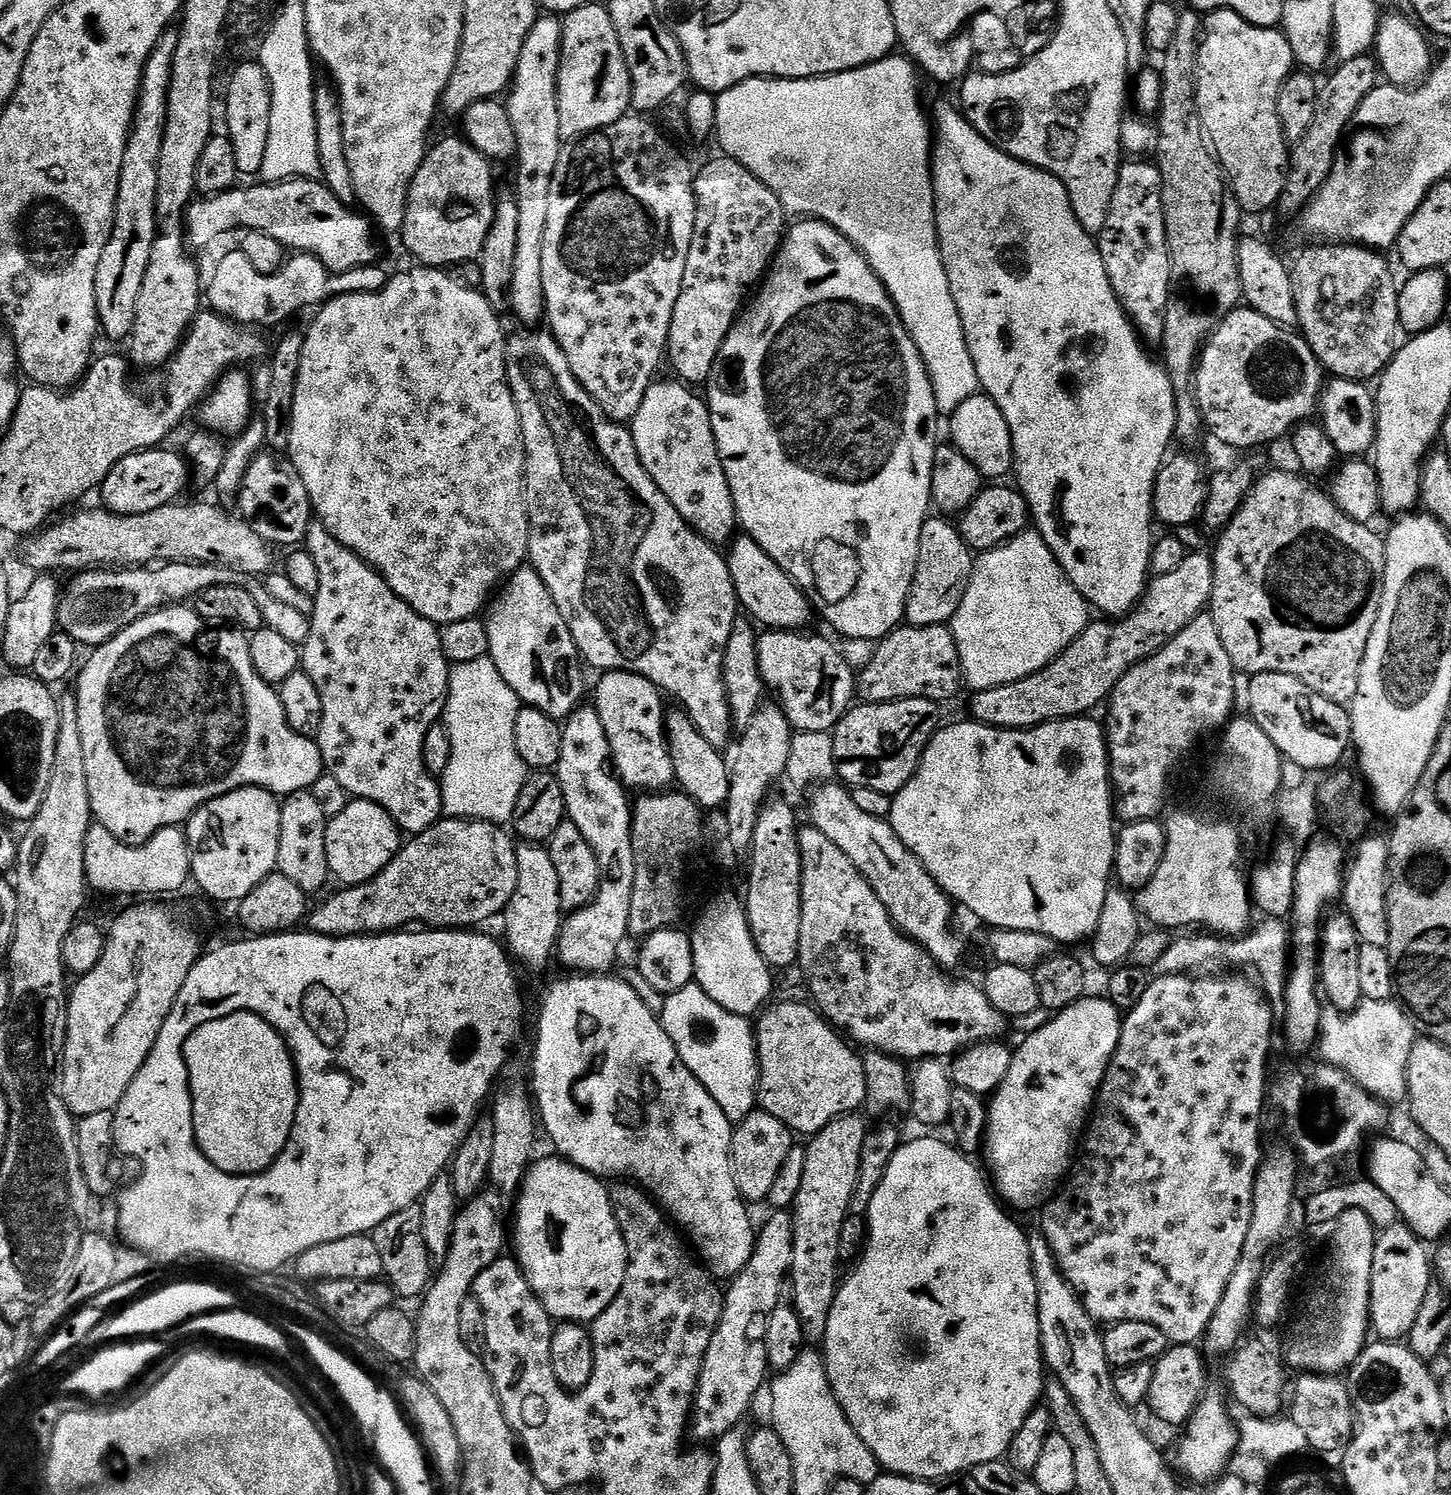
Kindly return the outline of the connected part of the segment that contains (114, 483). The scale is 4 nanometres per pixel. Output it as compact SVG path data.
M168 446L145 448L143 452L135 452L122 458L112 467L102 485L103 507L123 516L158 510L181 499L180 491L184 488L184 479L187 481L189 476L190 465L181 453L179 456L178 453L171 452Z

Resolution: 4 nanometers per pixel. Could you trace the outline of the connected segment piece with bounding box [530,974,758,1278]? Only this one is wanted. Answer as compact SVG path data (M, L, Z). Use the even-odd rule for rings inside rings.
M613 974L564 975L568 976L562 977L561 980L554 981L553 984L545 990L544 997L542 997L540 1000L540 1021L538 1021L536 1024L536 1061L534 1061L532 1064L532 1080L530 1076L530 1092L534 1097L535 1107L538 1109L538 1120L539 1123L543 1125L543 1127L544 1124L546 1127L548 1127L548 1136L550 1139L552 1139L553 1146L557 1148L553 1149L555 1149L555 1151L559 1153L563 1159L569 1160L571 1164L577 1164L579 1168L586 1170L587 1172L591 1172L593 1176L599 1176L601 1178L616 1176L612 1178L623 1178L625 1181L635 1182L637 1185L639 1185L639 1187L643 1188L644 1191L647 1192L648 1195L656 1201L657 1204L660 1205L661 1209L663 1209L663 1211L667 1213L667 1215L671 1217L671 1219L675 1221L677 1225L679 1225L679 1227L682 1229L683 1235L687 1237L687 1239L688 1236L690 1239L692 1239L693 1245L691 1244L691 1247L698 1253L699 1259L703 1261L708 1271L712 1273L713 1277L721 1278L720 1276L725 1276L725 1278L731 1278L738 1275L746 1266L746 1262L750 1262L752 1251L756 1245L756 1237L758 1232L755 1227L752 1229L752 1220L750 1217L748 1217L749 1205L746 1203L744 1197L740 1195L738 1186L734 1182L734 1170L732 1169L732 1134L734 1131L734 1125L726 1118L726 1114L722 1114L722 1106L718 1106L718 1102L714 1102L714 1098L710 1098L710 1094L706 1090L706 1086L702 1086L698 1082L698 1078L694 1078L694 1074L690 1074L690 1070L686 1070L686 1066L682 1062L682 1058L678 1058L678 1050L674 1050L674 1042L670 1042L670 1034L666 1034L666 1030L660 1024L660 1017L654 1011L654 1008L651 1008L651 1006L648 1005L647 1002L644 1001L643 998L640 997L639 994L636 993L635 990L627 984L626 981L619 980L618 977L612 976Z

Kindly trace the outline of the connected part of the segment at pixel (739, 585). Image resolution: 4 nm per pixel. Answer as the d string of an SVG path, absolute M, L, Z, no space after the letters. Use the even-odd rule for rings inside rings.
M737 535L727 549L726 559L739 607L757 625L768 630L804 630L809 627L808 623L814 617L812 601L792 581L792 577L786 574L786 570L782 570L782 566L778 566L778 562L774 562L774 558L770 558L770 554L766 554L766 550L762 550L762 546L758 546L758 542L754 542L751 536Z

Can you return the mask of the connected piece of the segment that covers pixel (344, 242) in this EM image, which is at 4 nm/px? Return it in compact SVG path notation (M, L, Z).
M293 177L291 180L259 183L253 188L236 186L231 191L193 199L186 213L186 236L191 247L202 250L209 245L213 237L223 231L252 229L270 234L270 237L276 239L285 249L318 257L334 274L349 272L355 268L367 268L379 261L376 259L380 256L380 244L376 241L377 229L373 221L363 211L353 210L349 205L338 202L338 198L334 198L332 191L319 179Z

